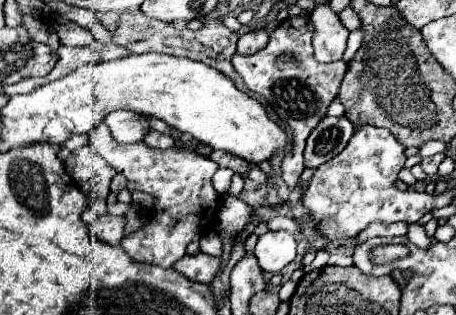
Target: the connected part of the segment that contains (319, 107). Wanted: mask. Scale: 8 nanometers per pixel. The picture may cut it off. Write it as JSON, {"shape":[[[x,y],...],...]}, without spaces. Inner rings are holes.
{"shape":[[[296,16],[286,18],[270,36],[270,42],[264,50],[242,56],[234,54],[232,64],[236,72],[244,78],[244,84],[254,90],[256,94],[264,96],[268,104],[274,108],[280,120],[284,120],[292,128],[292,150],[282,160],[282,178],[288,184],[288,188],[294,188],[302,170],[304,170],[304,146],[306,138],[318,126],[318,122],[326,116],[330,102],[338,96],[340,82],[348,70],[348,64],[344,62],[332,62],[332,64],[320,64],[314,60],[312,54],[312,24],[308,16]],[[280,56],[292,56],[290,62],[280,62]]]}

